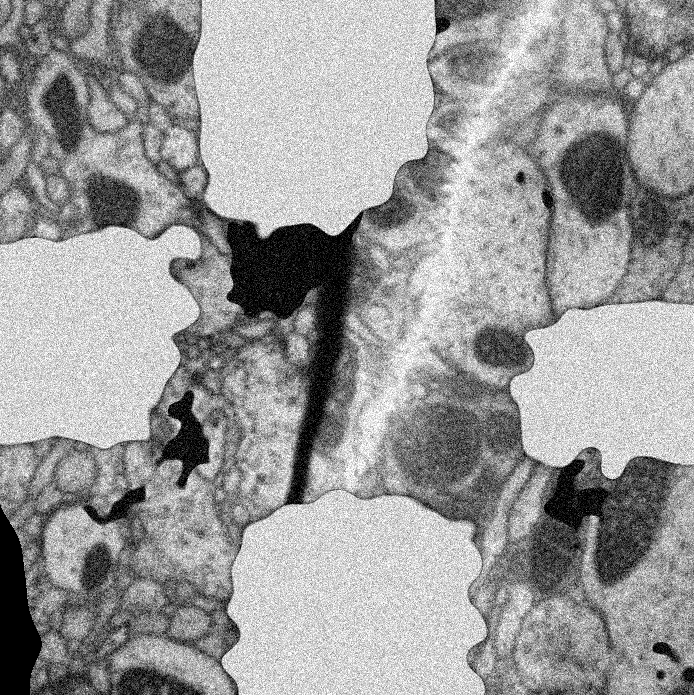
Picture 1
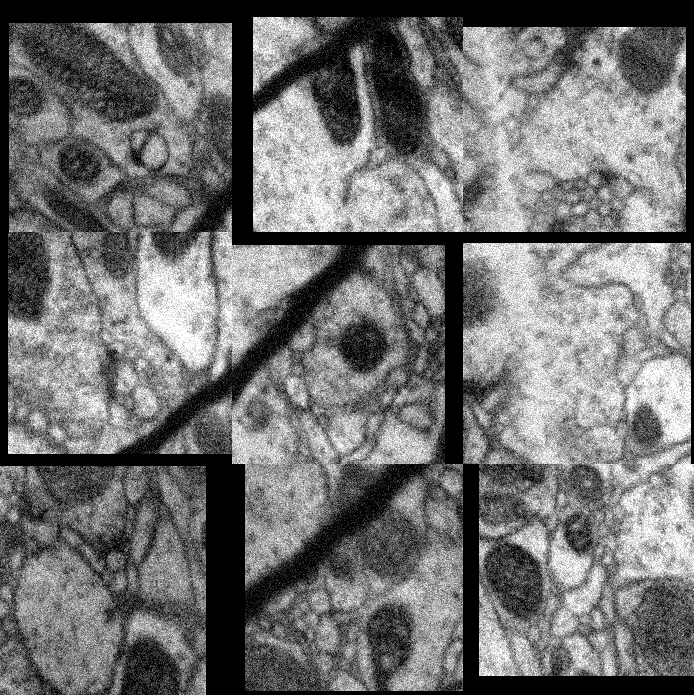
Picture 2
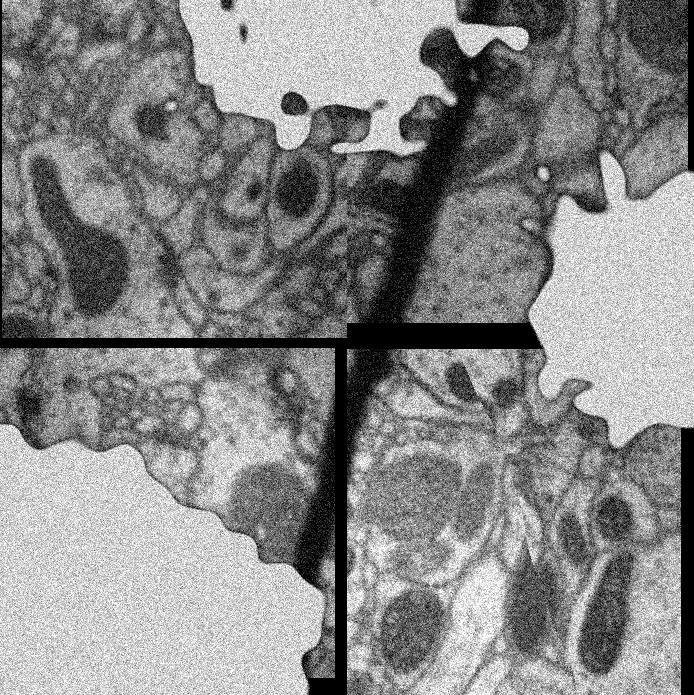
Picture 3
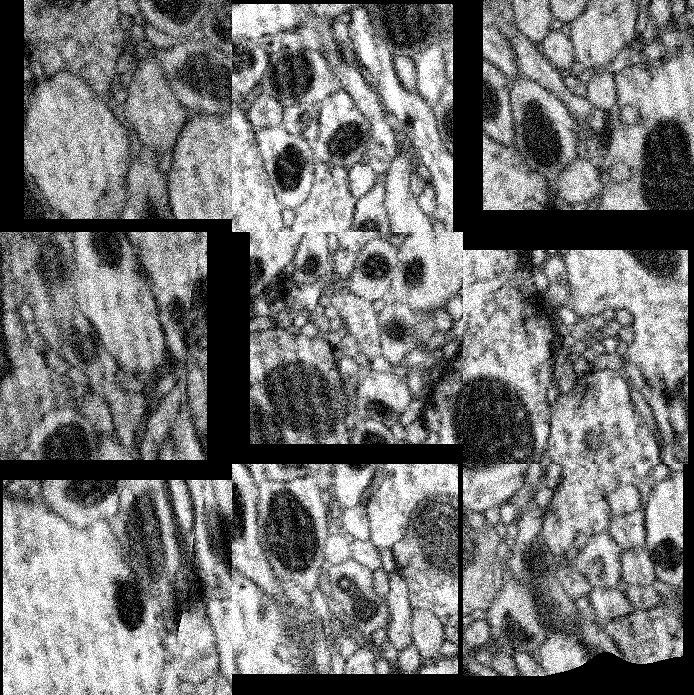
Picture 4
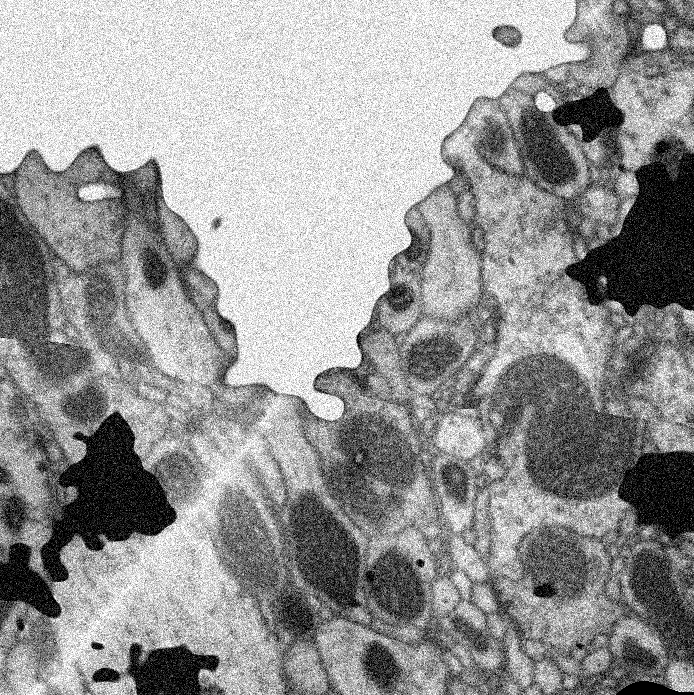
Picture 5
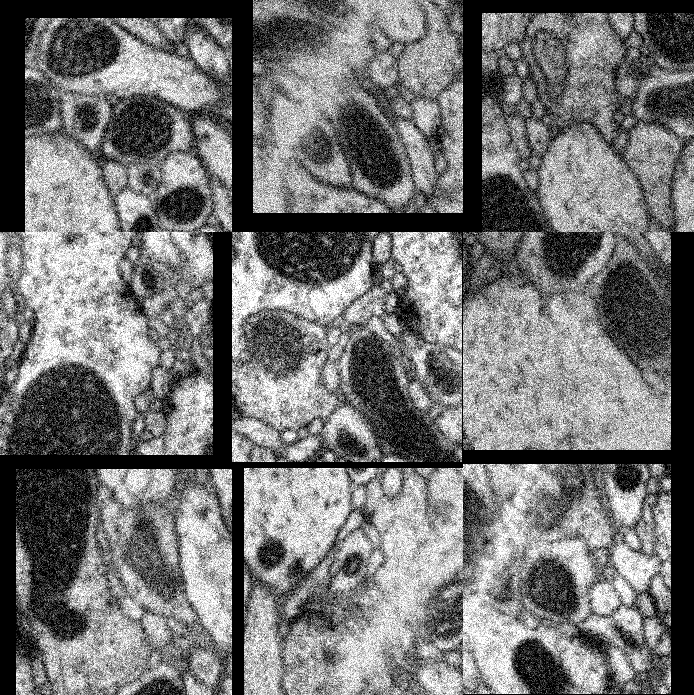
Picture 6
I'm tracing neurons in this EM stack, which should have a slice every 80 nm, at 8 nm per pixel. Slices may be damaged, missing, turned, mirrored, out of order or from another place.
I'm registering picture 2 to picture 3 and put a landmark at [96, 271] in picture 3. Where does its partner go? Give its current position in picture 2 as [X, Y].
[648, 64]

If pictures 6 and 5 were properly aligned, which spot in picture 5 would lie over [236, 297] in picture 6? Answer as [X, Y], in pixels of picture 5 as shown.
[509, 521]

